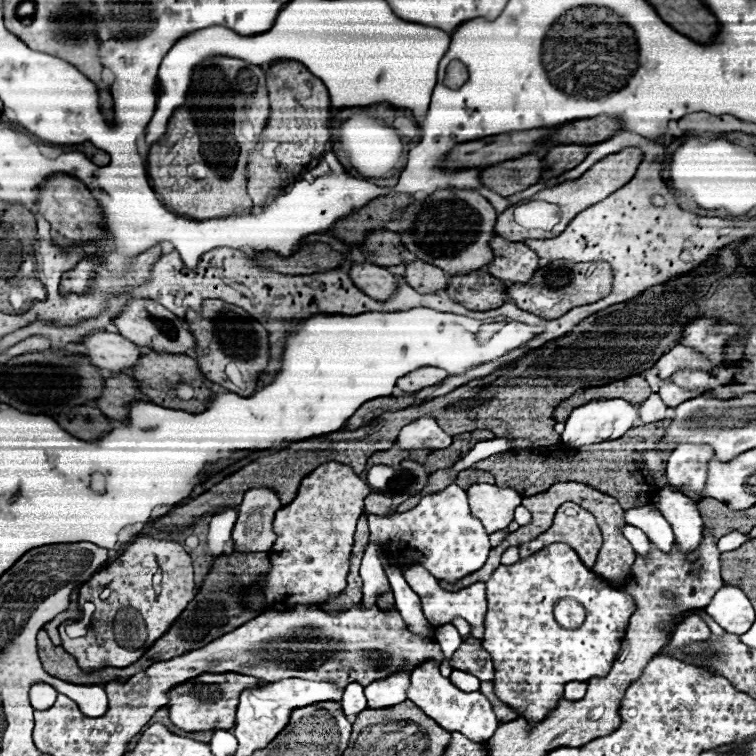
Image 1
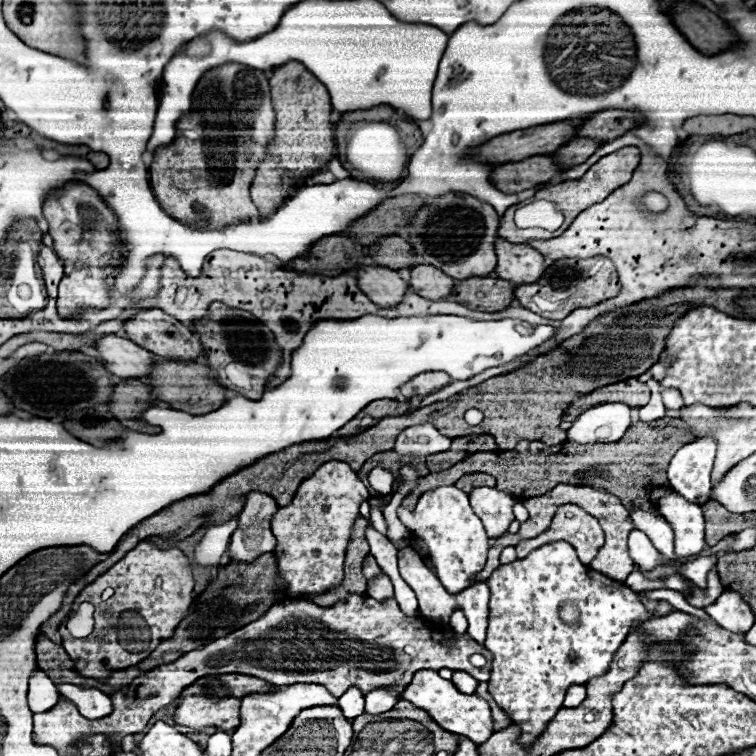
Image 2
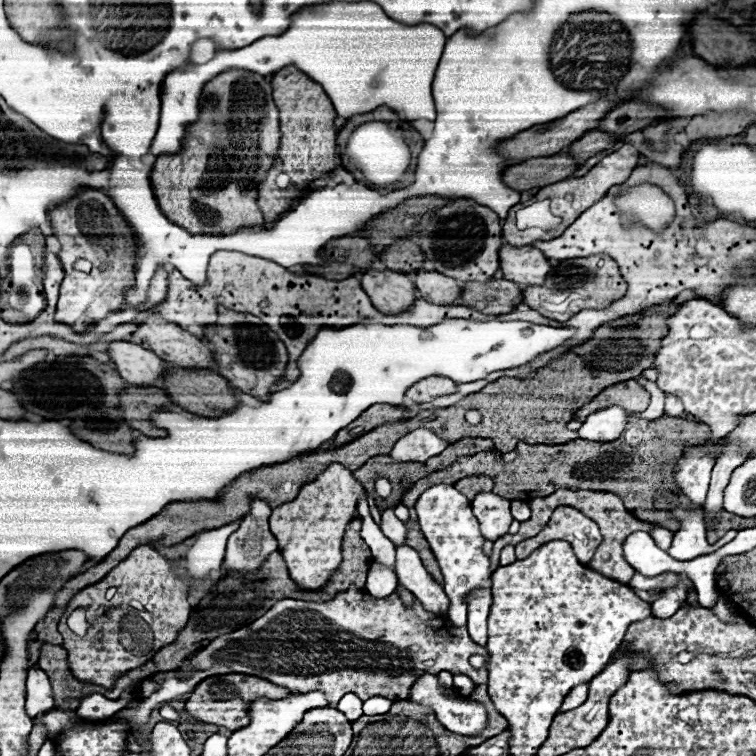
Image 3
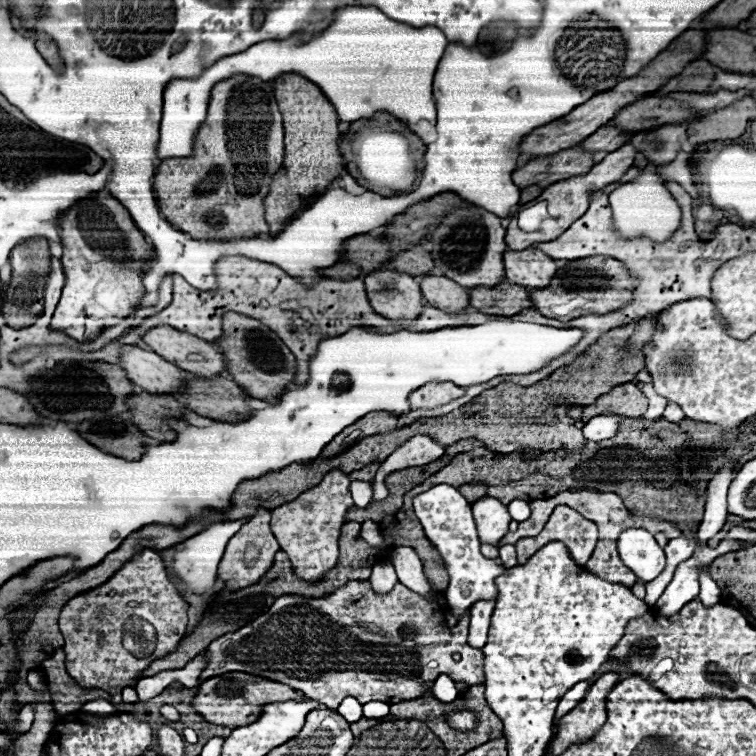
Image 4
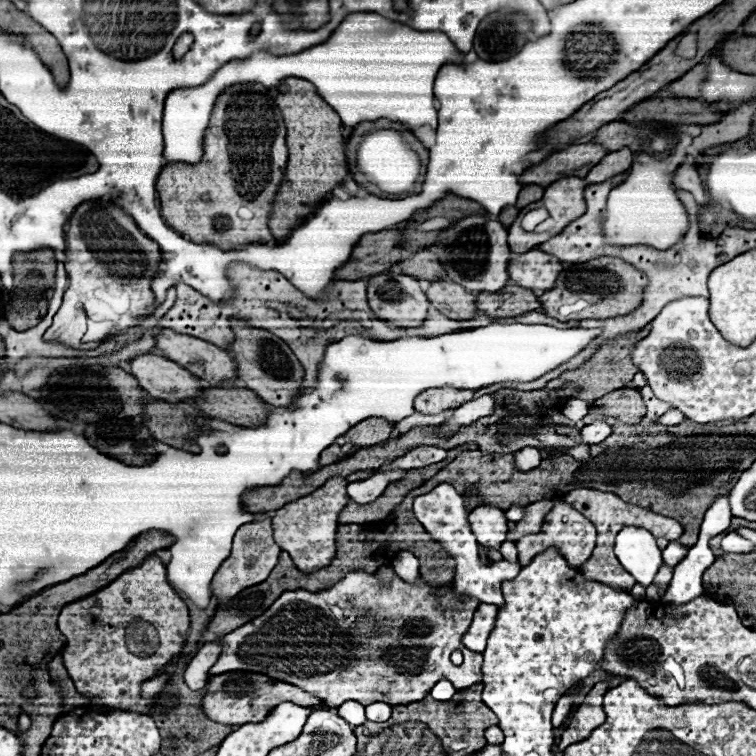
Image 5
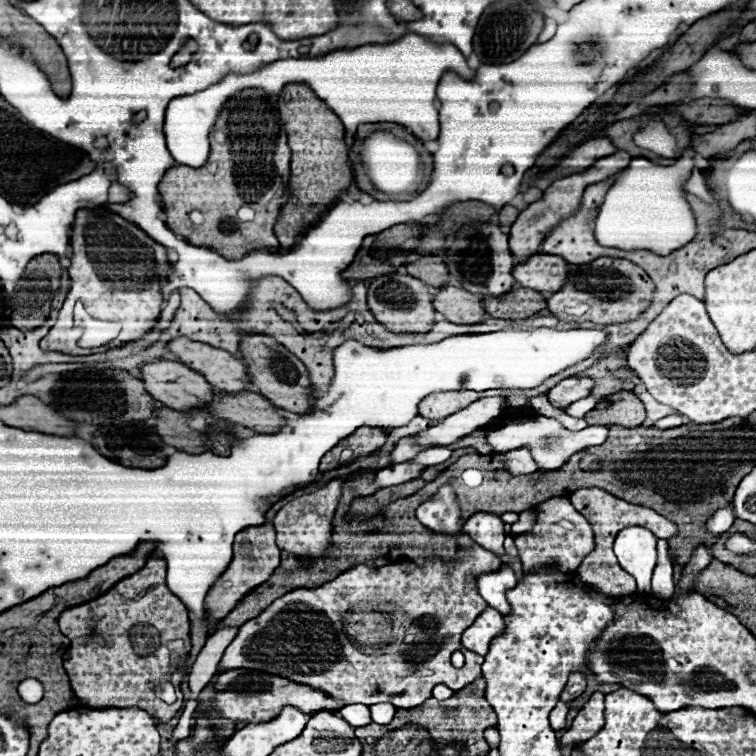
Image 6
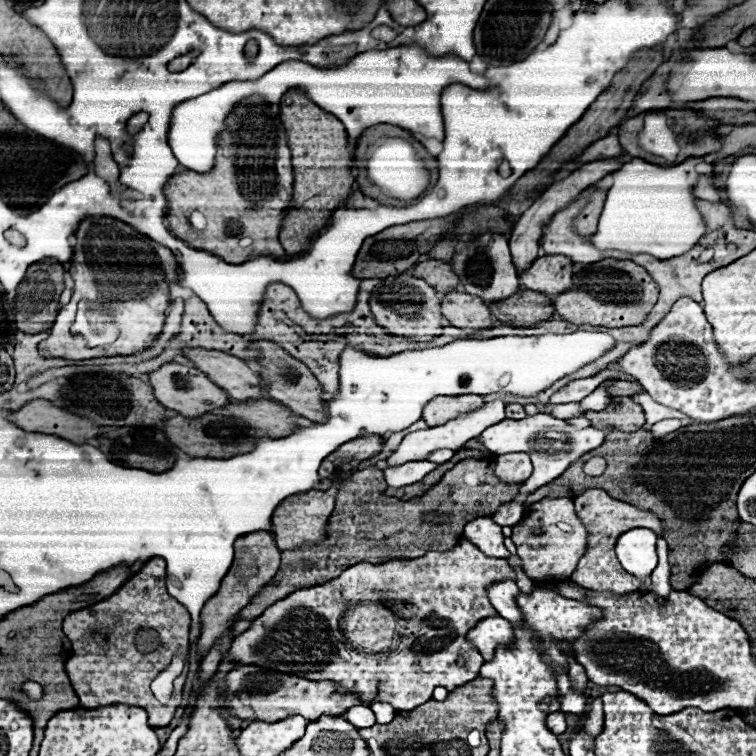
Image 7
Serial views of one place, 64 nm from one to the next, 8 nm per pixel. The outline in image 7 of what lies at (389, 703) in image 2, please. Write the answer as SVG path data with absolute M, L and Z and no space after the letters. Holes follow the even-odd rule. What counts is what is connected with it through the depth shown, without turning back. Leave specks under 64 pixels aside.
M382 702L372 704L370 708L374 710L374 714L376 714L376 722L378 722L378 724L386 724L386 722L390 722L390 720L394 718L394 712L396 712L390 704L382 704Z

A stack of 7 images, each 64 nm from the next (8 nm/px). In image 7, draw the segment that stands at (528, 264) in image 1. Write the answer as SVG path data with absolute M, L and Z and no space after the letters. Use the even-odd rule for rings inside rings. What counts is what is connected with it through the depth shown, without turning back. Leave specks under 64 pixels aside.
M566 256L536 258L530 268L520 272L520 284L544 294L560 294L572 288L572 260Z

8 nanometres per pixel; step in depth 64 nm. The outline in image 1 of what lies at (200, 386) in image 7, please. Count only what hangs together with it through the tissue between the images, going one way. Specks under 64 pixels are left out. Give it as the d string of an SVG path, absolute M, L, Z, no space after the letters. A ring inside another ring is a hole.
M104 330L84 336L80 340L80 346L86 348L84 356L88 356L88 360L94 362L94 366L106 368L110 372L132 368L142 356L142 350L134 342L122 338L120 334Z

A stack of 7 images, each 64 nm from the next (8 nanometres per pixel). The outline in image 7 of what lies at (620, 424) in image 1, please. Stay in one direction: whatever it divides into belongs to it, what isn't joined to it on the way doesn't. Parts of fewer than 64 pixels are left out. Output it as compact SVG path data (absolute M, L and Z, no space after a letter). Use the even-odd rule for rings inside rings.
M534 414L534 416L526 416L522 420L502 420L494 426L488 426L480 434L480 440L492 454L500 456L500 454L510 454L510 452L528 452L530 458L532 458L532 464L534 464L534 472L528 478L528 482L520 488L518 498L514 498L514 502L506 504L506 506L502 506L492 516L494 522L500 524L500 526L518 524L522 520L522 502L526 500L526 496L562 474L560 472L560 460L572 462L580 454L598 448L604 442L604 436L606 436L604 430L598 430L598 428L592 428L592 426L584 428L584 430L572 430L568 426L560 426L560 418L554 418L550 414Z

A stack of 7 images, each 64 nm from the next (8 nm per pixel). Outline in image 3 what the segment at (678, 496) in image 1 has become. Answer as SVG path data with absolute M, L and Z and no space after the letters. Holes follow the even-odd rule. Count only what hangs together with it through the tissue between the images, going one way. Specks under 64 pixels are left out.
M674 506L670 514L680 522L680 528L674 532L672 546L668 554L676 560L692 560L702 554L710 554L730 542L736 532L730 530L721 541L710 545L706 542L706 526L704 526L704 510L702 508L684 508L684 506Z

